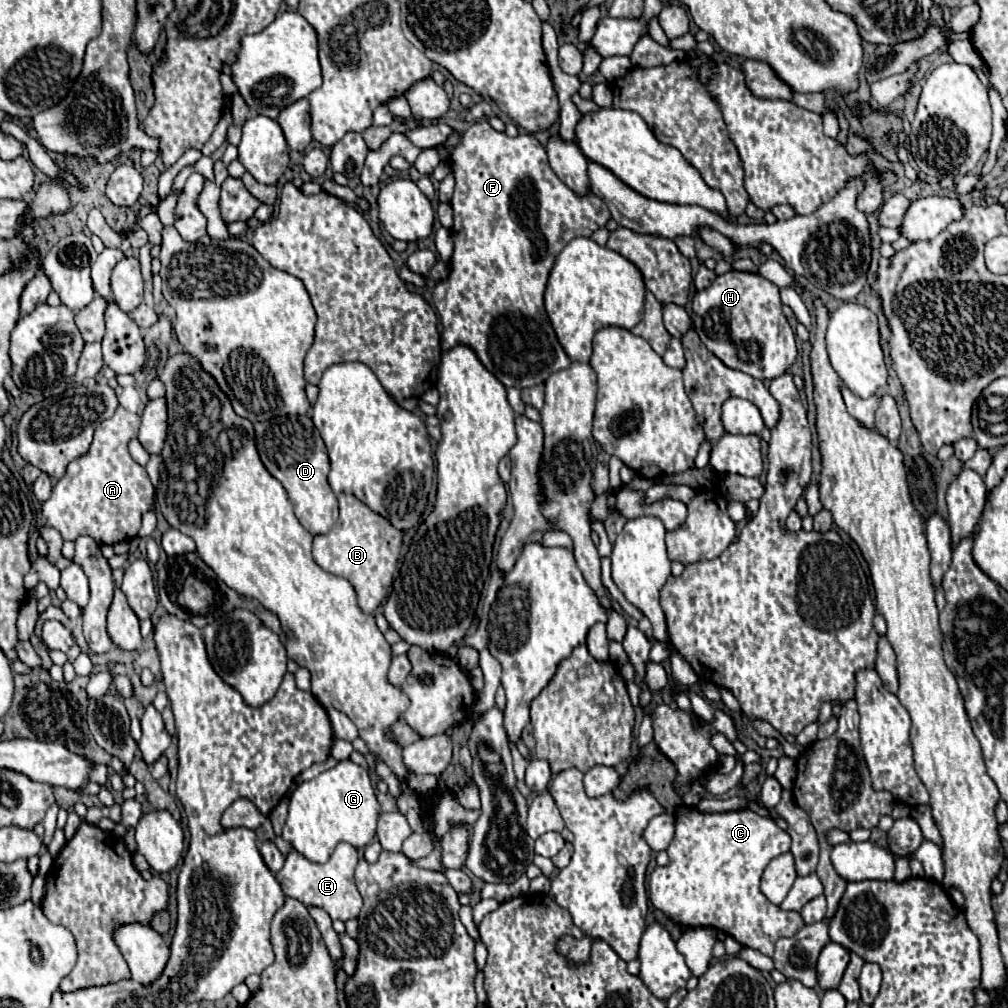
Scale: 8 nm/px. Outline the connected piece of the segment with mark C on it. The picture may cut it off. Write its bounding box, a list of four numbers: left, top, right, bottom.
[649,807,803,955]

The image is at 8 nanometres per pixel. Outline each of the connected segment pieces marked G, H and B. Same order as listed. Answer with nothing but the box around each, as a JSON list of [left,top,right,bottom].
[[283,759,379,863],[693,271,797,379],[313,493,403,613]]

